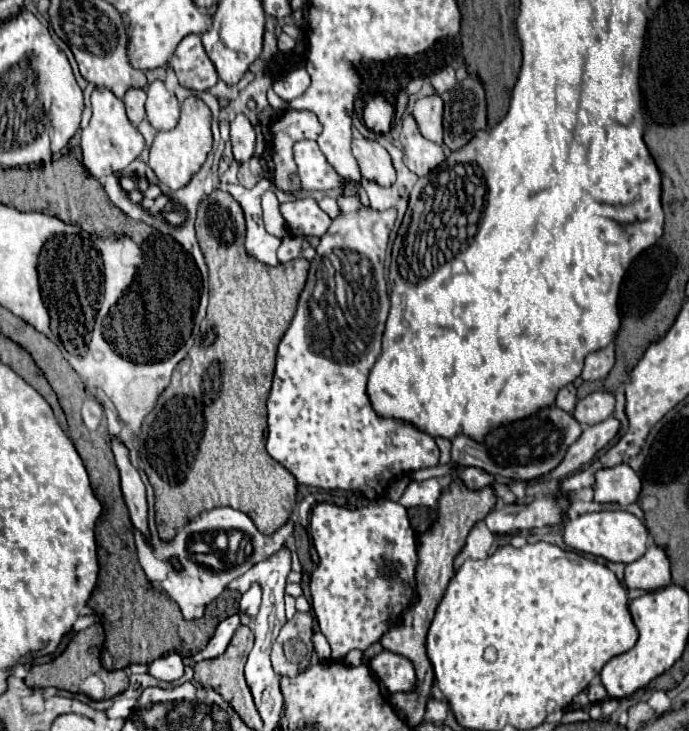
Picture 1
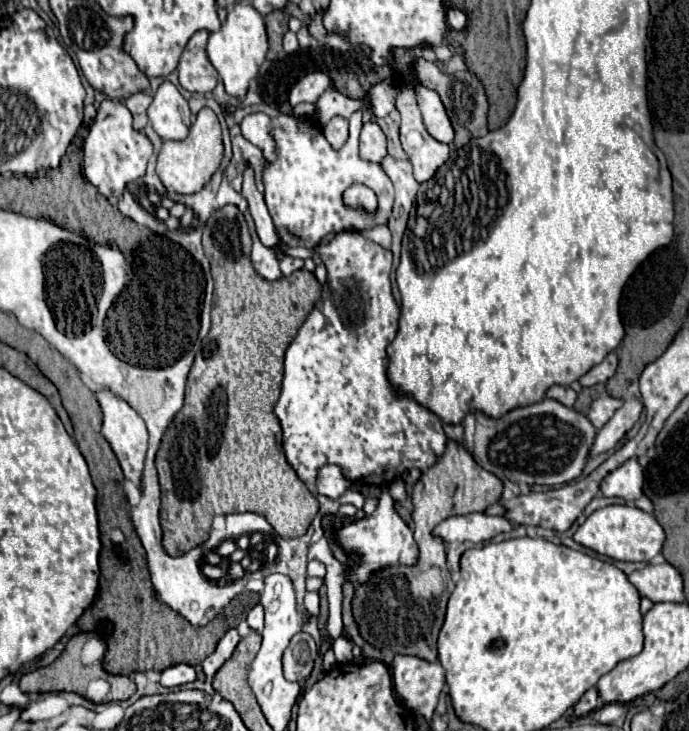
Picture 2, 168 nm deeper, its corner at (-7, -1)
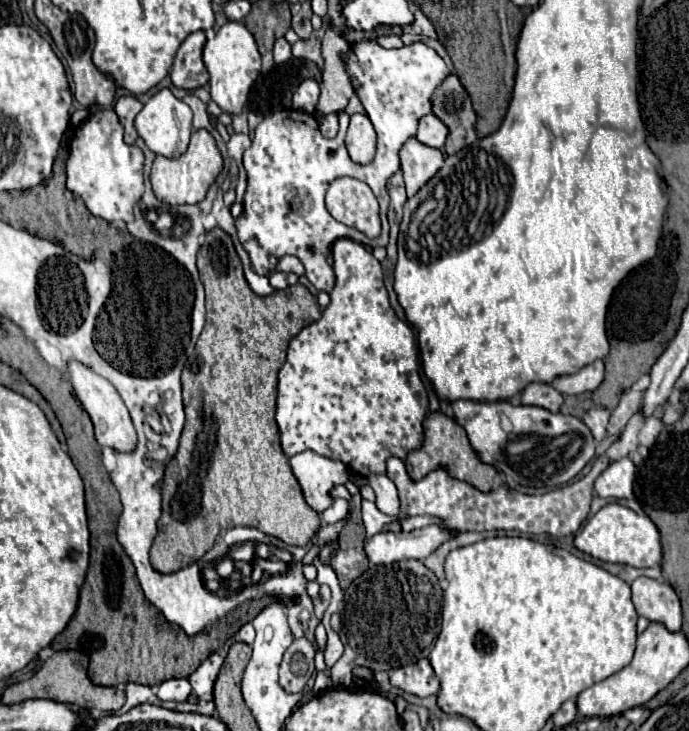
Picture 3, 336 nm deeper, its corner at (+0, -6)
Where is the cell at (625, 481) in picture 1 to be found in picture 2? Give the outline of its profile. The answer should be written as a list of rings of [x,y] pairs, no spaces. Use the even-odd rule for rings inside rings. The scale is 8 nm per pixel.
[[[632,457],[602,479],[600,491],[604,497],[622,497],[626,501],[634,501],[642,497],[642,483],[642,467],[638,465],[636,457]]]

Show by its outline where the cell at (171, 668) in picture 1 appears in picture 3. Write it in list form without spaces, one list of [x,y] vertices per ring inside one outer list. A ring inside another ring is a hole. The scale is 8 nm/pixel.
[[[171,678],[171,680],[165,680],[163,684],[159,684],[157,688],[157,696],[163,700],[163,702],[185,702],[191,694],[191,684],[189,680],[185,678]]]

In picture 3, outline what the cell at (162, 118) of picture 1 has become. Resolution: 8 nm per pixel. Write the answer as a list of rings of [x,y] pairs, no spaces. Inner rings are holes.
[[[163,88],[137,114],[135,128],[137,128],[137,134],[143,138],[143,142],[147,144],[147,148],[153,154],[159,154],[159,156],[165,156],[165,158],[177,158],[189,146],[189,136],[193,132],[191,118],[193,118],[191,108],[183,100],[175,98],[169,88]]]

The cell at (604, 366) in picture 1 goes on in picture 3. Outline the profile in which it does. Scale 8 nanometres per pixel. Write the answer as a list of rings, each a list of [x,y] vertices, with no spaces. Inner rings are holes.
[[[595,360],[575,374],[559,376],[557,380],[551,382],[551,386],[557,388],[561,394],[583,394],[595,390],[603,382],[603,376],[605,376],[603,362]]]

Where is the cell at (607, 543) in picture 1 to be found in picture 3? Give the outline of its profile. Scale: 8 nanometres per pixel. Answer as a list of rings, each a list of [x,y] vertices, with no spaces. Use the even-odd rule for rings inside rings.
[[[607,504],[595,516],[591,516],[585,526],[575,536],[575,546],[593,558],[603,562],[619,562],[635,568],[651,568],[661,562],[661,540],[659,530],[649,516],[641,516],[627,506]]]

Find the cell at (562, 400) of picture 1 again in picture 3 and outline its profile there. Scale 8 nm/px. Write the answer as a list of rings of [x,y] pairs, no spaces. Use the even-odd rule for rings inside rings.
[[[533,382],[521,392],[519,402],[525,406],[539,406],[549,412],[559,412],[559,408],[563,404],[563,396],[551,384]]]

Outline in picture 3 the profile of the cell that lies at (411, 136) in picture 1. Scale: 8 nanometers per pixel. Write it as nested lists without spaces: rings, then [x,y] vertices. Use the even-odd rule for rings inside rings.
[[[409,138],[405,146],[401,148],[401,170],[405,176],[405,188],[407,196],[419,192],[421,186],[425,186],[441,168],[443,154],[437,148],[429,148],[421,144],[417,138]]]

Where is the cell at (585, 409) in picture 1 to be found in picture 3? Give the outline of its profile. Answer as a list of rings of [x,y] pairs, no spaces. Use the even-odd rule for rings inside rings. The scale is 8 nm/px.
[[[593,406],[589,412],[585,412],[583,416],[583,422],[589,426],[589,430],[593,432],[595,440],[601,442],[605,436],[607,436],[607,422],[609,422],[609,410],[605,408],[597,408]]]

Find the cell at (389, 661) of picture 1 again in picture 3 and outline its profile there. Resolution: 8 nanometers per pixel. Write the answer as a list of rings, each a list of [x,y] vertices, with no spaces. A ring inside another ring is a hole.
[[[427,658],[391,670],[391,684],[415,696],[431,696],[439,690],[439,680]]]

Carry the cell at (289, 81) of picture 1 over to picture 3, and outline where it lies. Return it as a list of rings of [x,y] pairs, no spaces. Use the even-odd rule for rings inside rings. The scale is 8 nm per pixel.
[[[309,78],[309,80],[303,80],[297,88],[297,92],[293,94],[293,108],[313,114],[317,100],[319,100],[319,84]]]

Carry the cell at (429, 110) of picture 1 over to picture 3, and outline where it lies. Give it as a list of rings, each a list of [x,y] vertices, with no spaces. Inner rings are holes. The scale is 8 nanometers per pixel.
[[[429,114],[429,116],[425,116],[419,122],[417,140],[423,142],[425,146],[431,146],[431,148],[439,148],[441,150],[443,144],[445,144],[445,138],[447,138],[447,128],[445,128],[445,124],[437,116]]]

